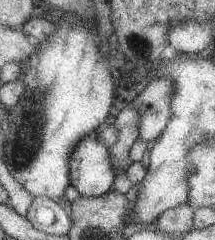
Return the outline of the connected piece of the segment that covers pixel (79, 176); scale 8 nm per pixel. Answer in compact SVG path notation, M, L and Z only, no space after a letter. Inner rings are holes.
M101 127L94 135L87 136L73 154L72 185L85 197L101 197L114 190L117 172L112 153L99 142L99 133L103 129Z

